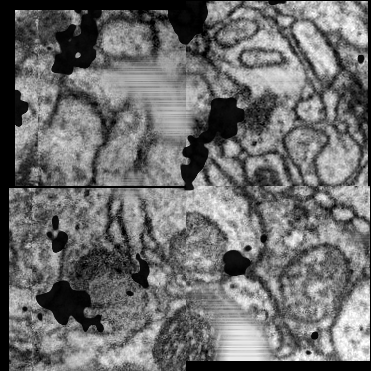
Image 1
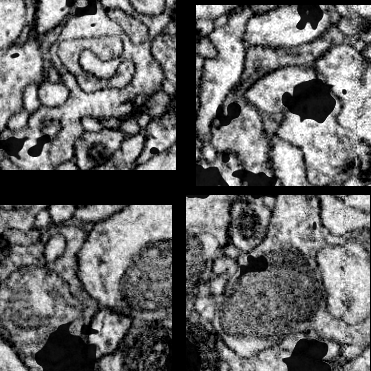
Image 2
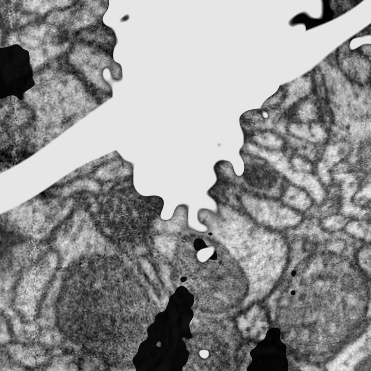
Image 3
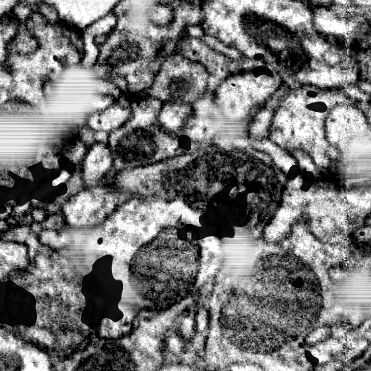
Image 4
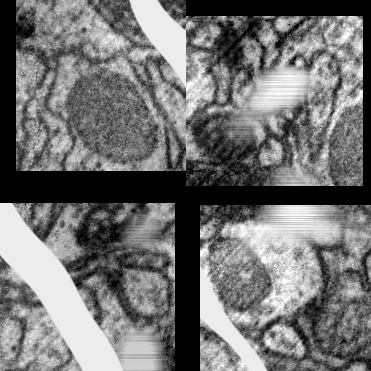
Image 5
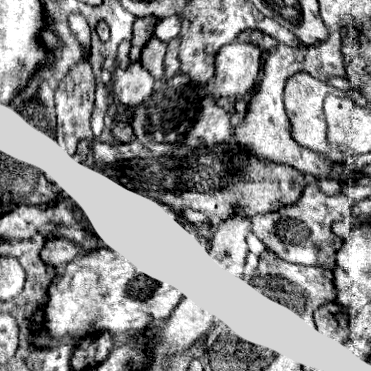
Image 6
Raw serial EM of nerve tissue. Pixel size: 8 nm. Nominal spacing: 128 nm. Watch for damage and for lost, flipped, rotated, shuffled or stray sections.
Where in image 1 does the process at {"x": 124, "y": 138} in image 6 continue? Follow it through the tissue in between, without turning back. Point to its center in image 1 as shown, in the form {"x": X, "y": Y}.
{"x": 301, "y": 189}

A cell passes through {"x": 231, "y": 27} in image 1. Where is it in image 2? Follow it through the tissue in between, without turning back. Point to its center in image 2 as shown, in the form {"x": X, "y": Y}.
{"x": 134, "y": 28}

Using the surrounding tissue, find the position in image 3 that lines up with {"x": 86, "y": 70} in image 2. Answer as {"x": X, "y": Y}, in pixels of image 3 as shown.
{"x": 286, "y": 108}

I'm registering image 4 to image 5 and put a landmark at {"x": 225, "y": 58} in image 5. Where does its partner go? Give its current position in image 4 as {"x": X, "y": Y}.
{"x": 154, "y": 55}

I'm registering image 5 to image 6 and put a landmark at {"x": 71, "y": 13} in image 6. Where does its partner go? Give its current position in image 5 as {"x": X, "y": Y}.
{"x": 324, "y": 50}

